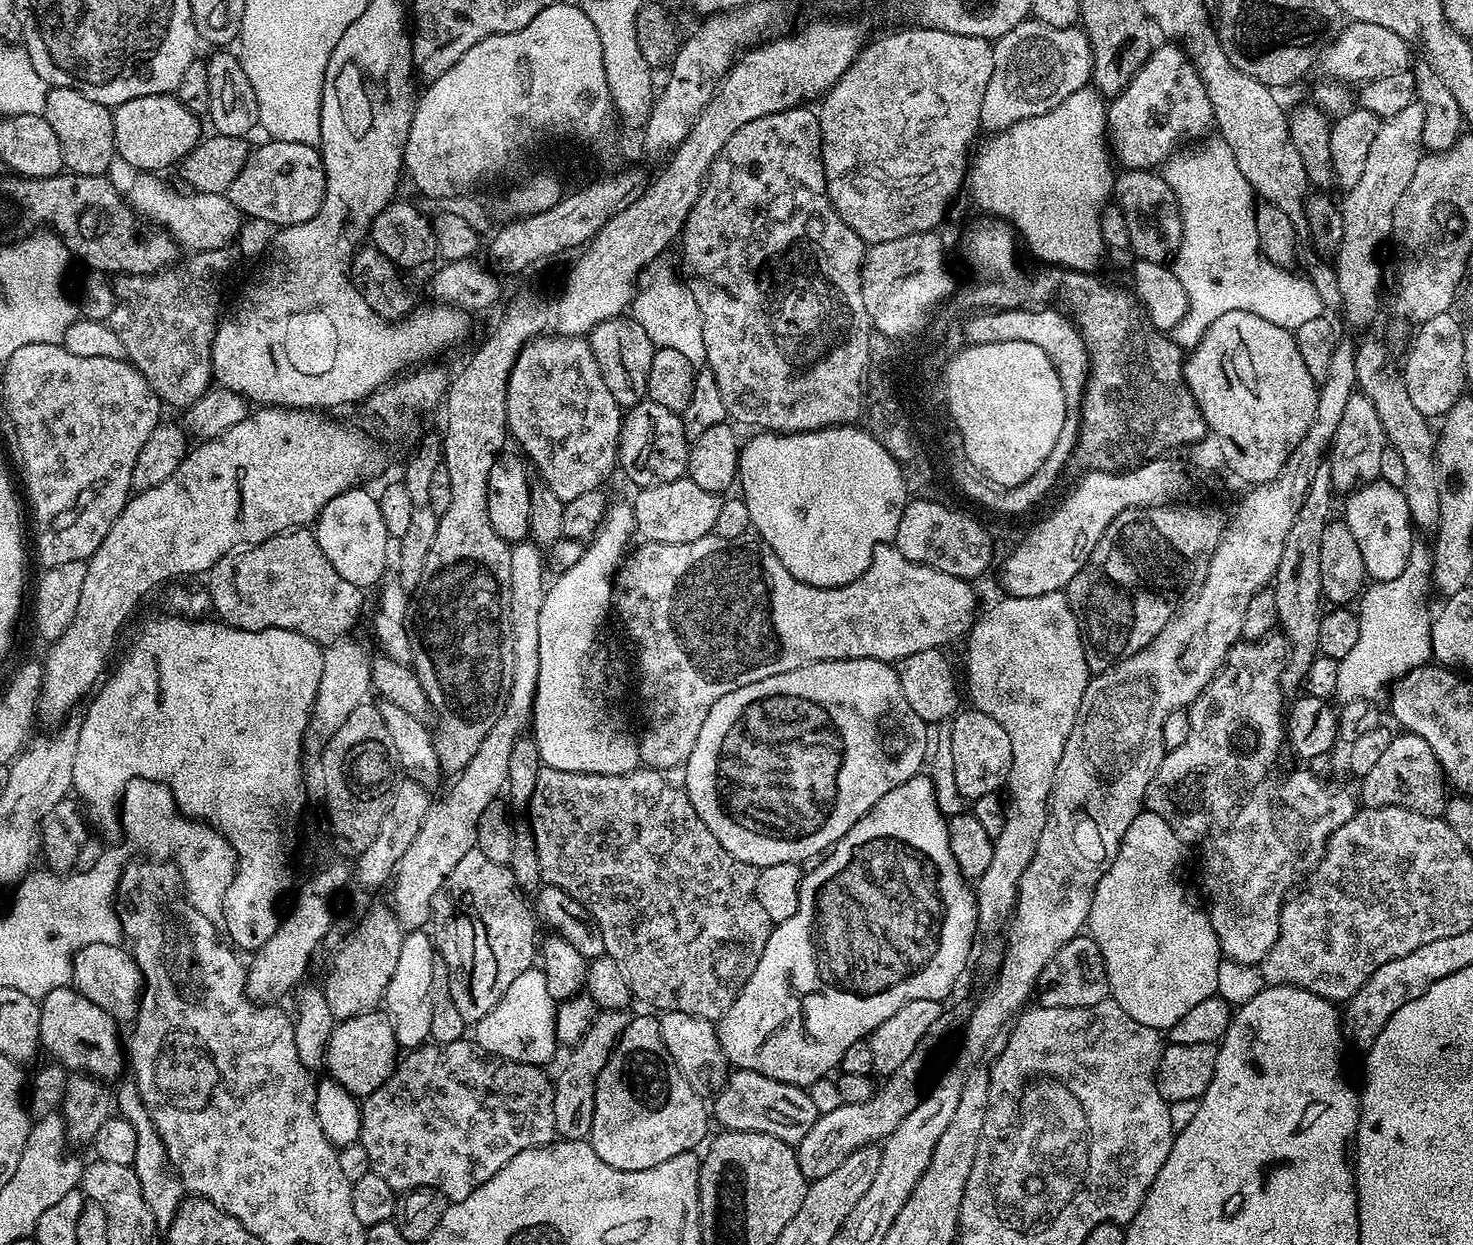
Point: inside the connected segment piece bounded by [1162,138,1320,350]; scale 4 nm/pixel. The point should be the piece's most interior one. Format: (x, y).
(1218, 206)

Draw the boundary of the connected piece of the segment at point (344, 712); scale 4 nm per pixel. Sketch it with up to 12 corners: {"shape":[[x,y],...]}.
{"shape":[[353,638],[323,649],[302,748],[319,757],[365,703],[372,660]]}

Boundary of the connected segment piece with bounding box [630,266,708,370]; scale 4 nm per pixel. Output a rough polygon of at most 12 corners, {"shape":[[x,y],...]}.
{"shape":[[649,269],[631,315],[657,348],[707,365],[702,314],[670,271]]}

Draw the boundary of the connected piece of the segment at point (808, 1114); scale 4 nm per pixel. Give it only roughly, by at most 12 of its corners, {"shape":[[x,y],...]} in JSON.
{"shape":[[733,1071],[712,1116],[792,1147],[820,1115],[805,1087]]}

